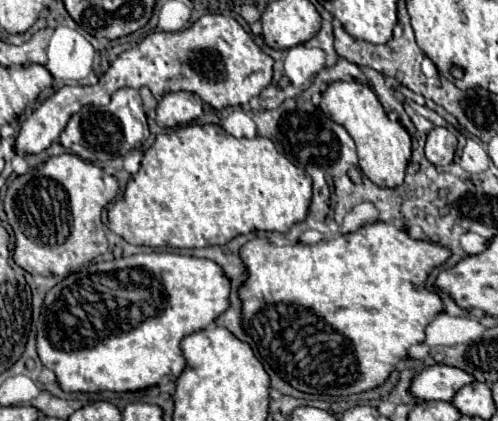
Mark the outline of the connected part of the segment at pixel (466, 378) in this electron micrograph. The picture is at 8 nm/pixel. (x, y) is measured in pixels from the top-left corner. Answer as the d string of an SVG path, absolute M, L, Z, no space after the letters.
M432 364L412 380L410 392L420 400L452 400L462 386L472 382L474 376L462 368Z

